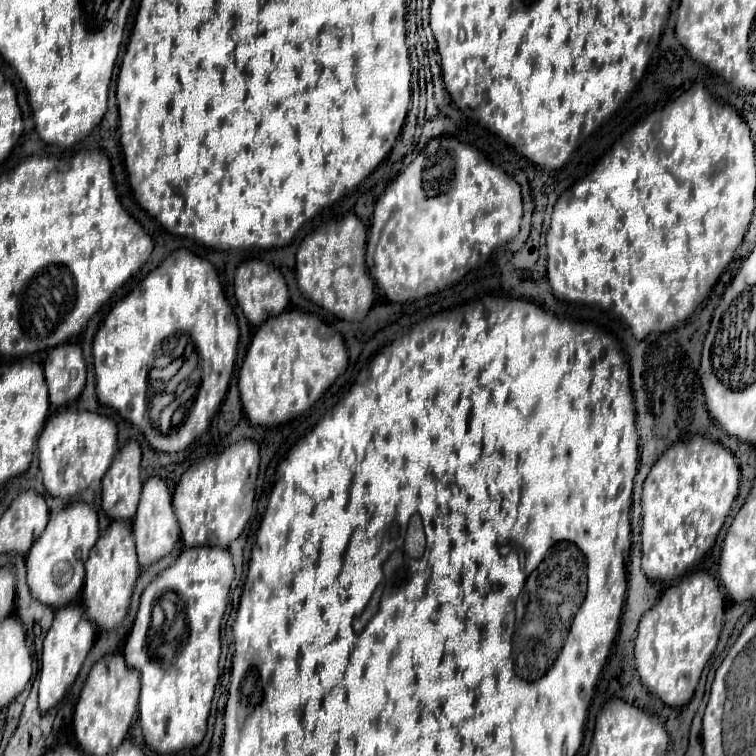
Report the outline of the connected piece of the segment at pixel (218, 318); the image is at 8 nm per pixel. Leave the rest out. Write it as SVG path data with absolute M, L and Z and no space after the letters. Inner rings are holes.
M180 249L170 257L166 257L162 265L154 269L130 295L126 295L120 303L116 303L108 313L106 321L102 323L102 327L98 329L92 343L98 401L106 407L116 409L128 423L136 425L152 449L162 453L178 453L186 449L190 443L194 443L210 427L212 417L218 413L236 365L238 337L240 337L238 321L222 293L216 269L206 259L200 259L186 249ZM172 333L188 333L188 337L196 341L196 349L200 349L200 393L192 397L192 409L184 413L184 421L180 421L176 429L170 429L170 433L160 433L152 425L152 417L148 417L148 369L152 369L152 361L156 359L156 349L164 339L172 337Z

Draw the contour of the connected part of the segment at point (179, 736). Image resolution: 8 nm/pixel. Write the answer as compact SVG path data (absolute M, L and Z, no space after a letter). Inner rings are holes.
M200 545L184 549L176 563L162 571L144 591L134 627L124 645L124 657L128 667L140 671L140 713L138 723L146 745L158 755L190 751L198 747L206 735L214 689L218 681L220 659L220 623L228 603L228 591L234 579L232 555L228 549L216 549Z

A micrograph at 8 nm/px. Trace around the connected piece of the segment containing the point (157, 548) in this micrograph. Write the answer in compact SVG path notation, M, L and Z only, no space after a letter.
M152 477L144 483L138 513L132 521L132 533L134 533L134 539L136 539L138 563L140 563L142 569L174 551L174 547L180 539L180 527L178 527L178 521L176 521L176 515L174 515L174 509L172 509L172 493L168 491L168 487L162 479Z

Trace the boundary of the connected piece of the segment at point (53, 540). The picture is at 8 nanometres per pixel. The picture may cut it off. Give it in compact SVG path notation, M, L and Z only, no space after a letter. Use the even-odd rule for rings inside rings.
M74 503L62 509L60 513L52 513L48 527L26 555L28 585L32 597L42 605L52 607L54 611L74 603L80 597L84 585L84 563L88 561L90 551L96 545L98 537L100 537L98 515L90 505Z

